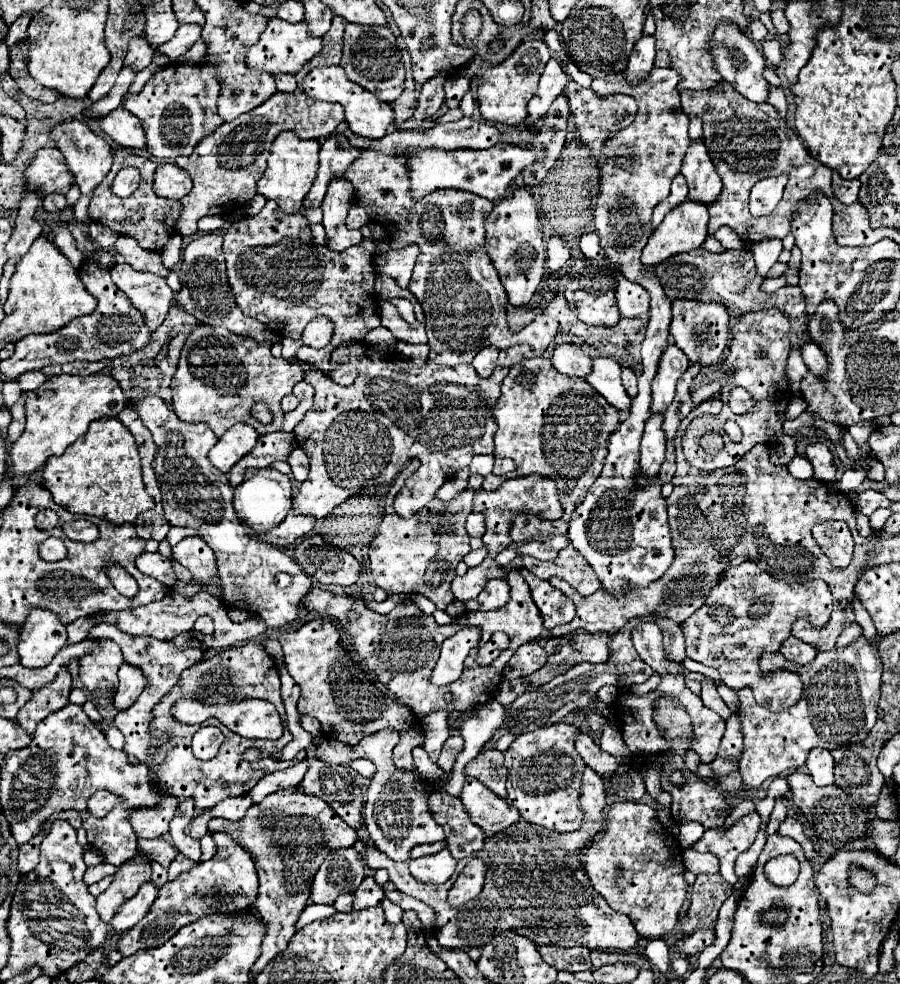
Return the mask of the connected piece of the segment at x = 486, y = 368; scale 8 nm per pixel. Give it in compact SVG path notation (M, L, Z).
M484 348L484 352L478 352L472 366L478 372L480 378L490 378L494 368L496 368L496 358L498 358L498 350L496 348Z

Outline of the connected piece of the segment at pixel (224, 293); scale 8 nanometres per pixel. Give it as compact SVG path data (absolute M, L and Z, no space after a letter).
M200 234L196 240L192 240L186 250L182 252L180 262L180 282L182 290L174 298L174 306L184 308L188 314L192 314L198 322L208 326L224 326L234 334L256 338L258 342L276 342L278 336L268 330L258 320L248 318L238 306L236 298L232 294L232 288L228 284L226 276L226 262L222 254L222 236L220 234Z

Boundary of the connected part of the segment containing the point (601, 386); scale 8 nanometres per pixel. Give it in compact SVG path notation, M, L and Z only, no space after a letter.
M594 358L594 370L592 376L588 376L588 384L600 392L608 404L612 404L616 410L624 412L630 410L632 406L632 398L626 394L624 386L622 386L622 366L612 360L612 358Z

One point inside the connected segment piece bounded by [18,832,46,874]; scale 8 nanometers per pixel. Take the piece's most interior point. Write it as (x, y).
(29, 853)

